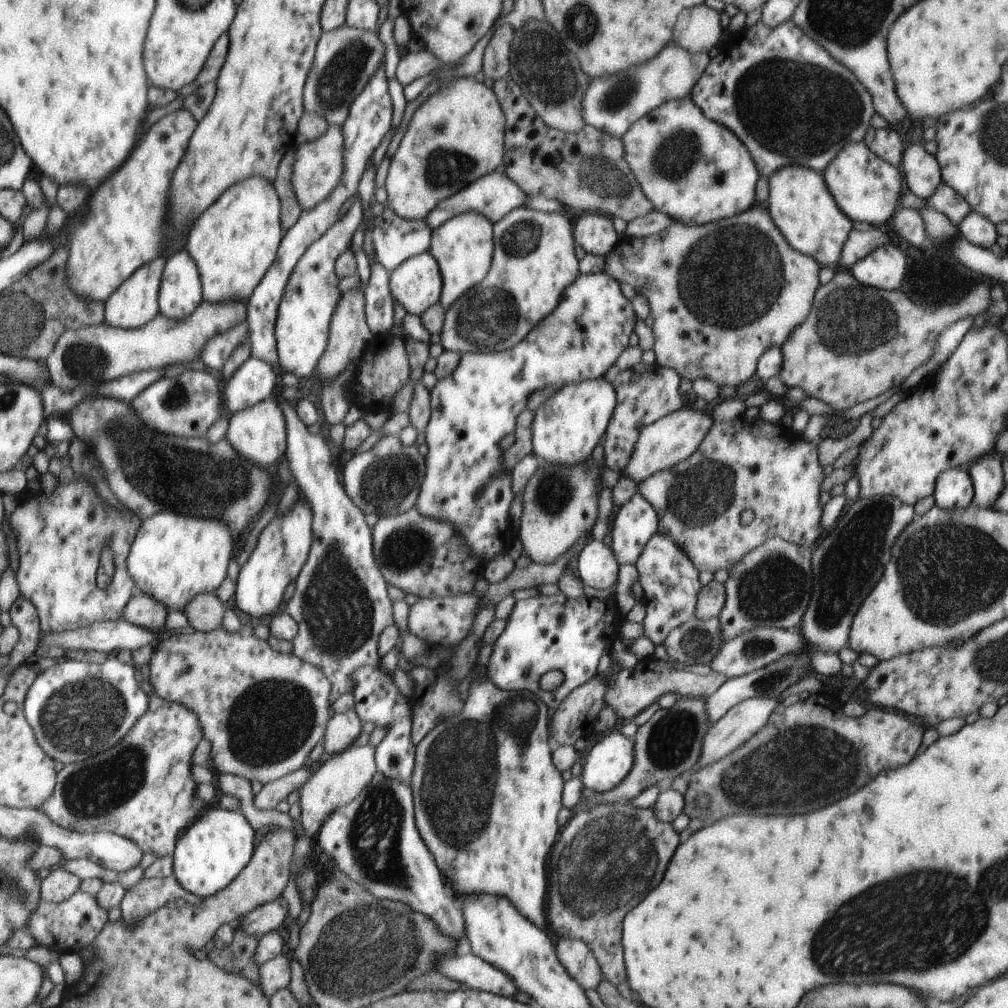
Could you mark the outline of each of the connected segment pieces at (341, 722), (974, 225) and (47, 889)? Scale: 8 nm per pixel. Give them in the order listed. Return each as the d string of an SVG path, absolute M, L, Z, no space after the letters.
M355 710L333 715L323 736L325 757L337 755L354 744L363 724Z
M970 211L957 226L960 236L972 244L989 249L998 238L996 225L981 212Z
M51 870L46 878L41 880L42 900L59 903L76 894L80 888L80 878L66 870Z

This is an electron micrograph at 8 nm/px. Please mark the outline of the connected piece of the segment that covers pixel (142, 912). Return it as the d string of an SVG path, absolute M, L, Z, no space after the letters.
M174 875L161 879L142 877L136 885L126 890L120 904L120 919L125 923L135 923L168 901L176 901L178 898L193 905L200 904L202 900L192 892L185 891Z

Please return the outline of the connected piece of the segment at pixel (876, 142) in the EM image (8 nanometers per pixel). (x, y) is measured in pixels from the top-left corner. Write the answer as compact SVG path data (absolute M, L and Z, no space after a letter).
M872 127L867 130L863 141L881 159L888 161L897 168L901 166L903 157L902 140L893 129L875 129Z

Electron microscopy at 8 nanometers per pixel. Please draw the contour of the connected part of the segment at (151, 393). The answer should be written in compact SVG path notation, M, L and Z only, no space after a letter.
M186 370L179 376L161 378L138 393L130 404L137 412L139 419L145 422L144 427L168 436L204 437L206 431L224 414L221 398L221 383L204 370Z

